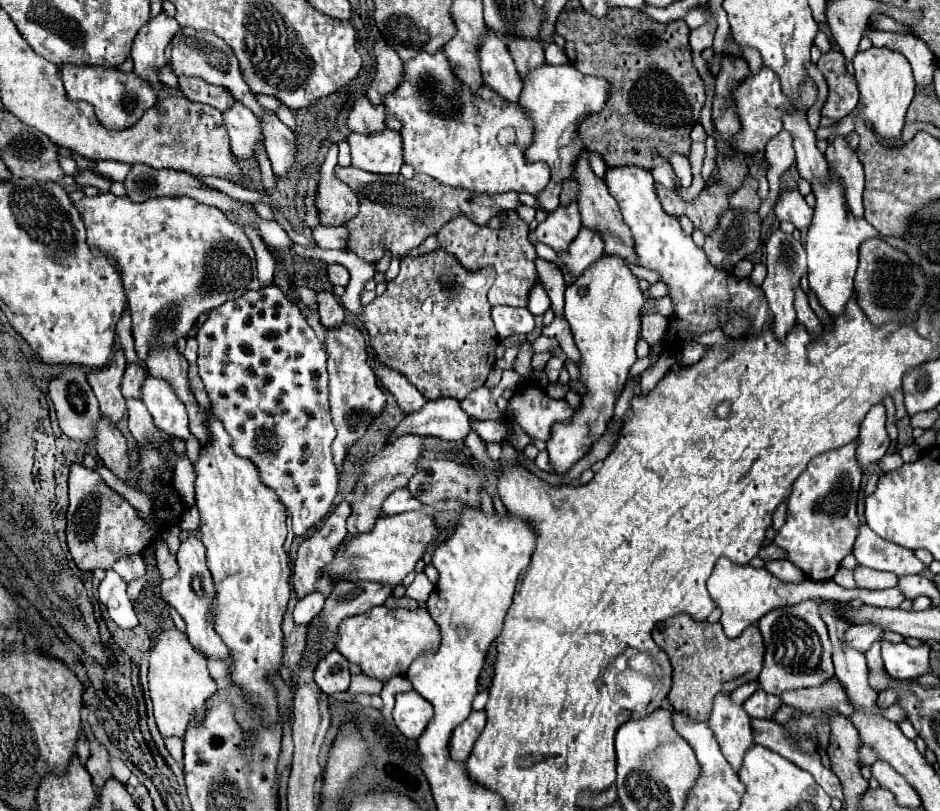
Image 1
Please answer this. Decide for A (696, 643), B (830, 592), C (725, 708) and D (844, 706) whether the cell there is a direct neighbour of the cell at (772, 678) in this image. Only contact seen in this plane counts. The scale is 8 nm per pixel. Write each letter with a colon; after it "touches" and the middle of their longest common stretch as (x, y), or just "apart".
A: touches (764, 650)
B: touches (785, 606)
C: apart
D: touches (807, 687)

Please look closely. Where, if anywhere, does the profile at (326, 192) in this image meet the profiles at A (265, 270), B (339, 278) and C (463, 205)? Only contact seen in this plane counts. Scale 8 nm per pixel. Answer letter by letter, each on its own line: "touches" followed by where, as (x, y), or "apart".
A: apart
B: apart
C: touches (349, 189)

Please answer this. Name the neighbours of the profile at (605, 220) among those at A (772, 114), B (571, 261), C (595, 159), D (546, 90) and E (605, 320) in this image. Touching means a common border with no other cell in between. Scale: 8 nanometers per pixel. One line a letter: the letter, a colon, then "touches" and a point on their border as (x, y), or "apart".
A: apart
B: touches (600, 234)
C: touches (591, 168)
D: touches (577, 163)
E: touches (616, 254)

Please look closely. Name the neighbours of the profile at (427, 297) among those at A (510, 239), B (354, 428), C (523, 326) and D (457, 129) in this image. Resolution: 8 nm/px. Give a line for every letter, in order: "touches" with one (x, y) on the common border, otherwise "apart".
A: touches (462, 265)
B: touches (366, 339)
C: touches (493, 323)
D: apart

